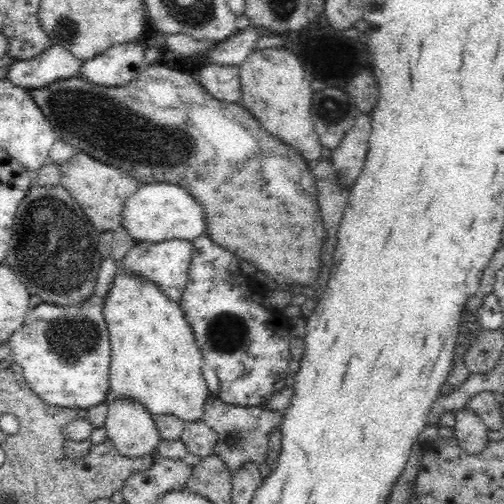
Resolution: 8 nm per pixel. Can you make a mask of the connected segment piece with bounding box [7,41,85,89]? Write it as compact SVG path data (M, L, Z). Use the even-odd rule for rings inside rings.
M51 41L48 48L9 66L7 78L20 88L44 88L55 80L79 76L85 60Z

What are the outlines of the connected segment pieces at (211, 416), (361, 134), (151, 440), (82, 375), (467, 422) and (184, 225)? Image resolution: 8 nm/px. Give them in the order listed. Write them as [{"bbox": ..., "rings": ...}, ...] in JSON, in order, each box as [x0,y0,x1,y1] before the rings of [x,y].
[{"bbox":[201,396,284,472],"rings":[[[208,396],[203,406],[201,418],[218,433],[218,444],[214,454],[218,454],[228,466],[230,472],[234,472],[248,462],[260,464],[266,462],[268,454],[268,434],[278,428],[282,422],[284,411],[266,410],[261,406],[248,407],[225,404],[224,402]]]},{"bbox":[332,113,371,188],"rings":[[[360,113],[354,126],[333,150],[332,163],[342,187],[350,188],[362,170],[371,135],[371,116]]]},{"bbox":[105,398,162,458],"rings":[[[117,398],[109,405],[105,428],[116,449],[129,458],[150,454],[162,439],[152,413],[134,398]]]},{"bbox":[10,258,118,408],"rings":[[[111,258],[103,259],[102,266],[98,272],[96,292],[94,296],[80,304],[80,306],[56,306],[43,302],[28,311],[22,327],[16,330],[10,339],[10,359],[20,365],[23,370],[26,385],[44,403],[55,407],[64,408],[90,408],[105,402],[109,393],[109,370],[111,366],[111,345],[106,329],[106,322],[102,317],[102,305],[106,298],[112,277],[115,276],[118,265]]]},{"bbox":[453,408,490,455],"rings":[[[467,408],[456,410],[454,413],[456,413],[456,422],[453,429],[460,447],[468,455],[481,454],[490,442],[489,428],[480,420],[479,416]]]},{"bbox":[122,182,206,242],"rings":[[[152,182],[142,185],[125,200],[122,212],[122,225],[130,231],[136,242],[148,240],[186,239],[194,240],[206,230],[202,216],[202,206],[180,186],[168,182]]]}]

